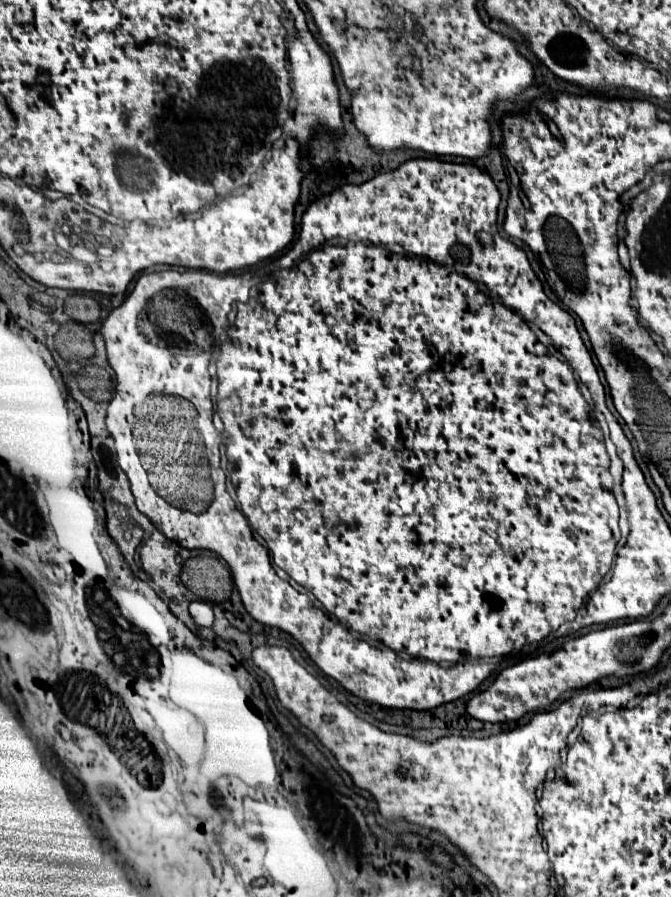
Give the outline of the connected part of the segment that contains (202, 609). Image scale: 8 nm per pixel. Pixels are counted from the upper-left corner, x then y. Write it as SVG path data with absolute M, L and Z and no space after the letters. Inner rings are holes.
M193 601L189 605L189 613L201 627L211 627L213 625L213 609L205 601Z

